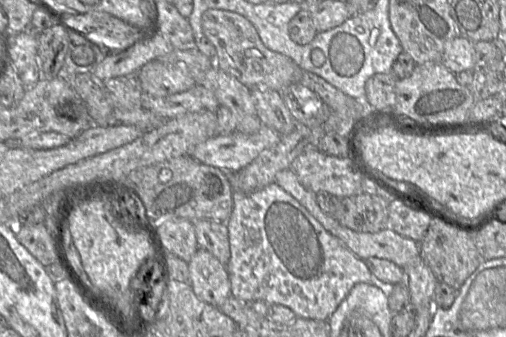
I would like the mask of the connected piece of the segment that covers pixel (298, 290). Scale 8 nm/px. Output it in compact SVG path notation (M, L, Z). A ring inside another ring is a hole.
M275 182L250 194L243 193L239 190L233 190L232 198L234 206L231 215L226 222L231 253L226 268L231 283L231 296L237 300L243 303L263 301L266 304L282 304L290 308L297 317L327 321L354 285L357 283L373 283L373 279L376 279L367 266L365 260L356 256L339 238L328 232L298 200L287 193Z

